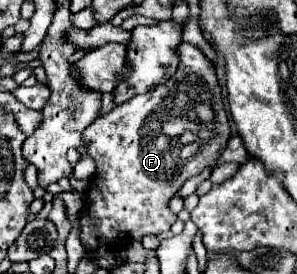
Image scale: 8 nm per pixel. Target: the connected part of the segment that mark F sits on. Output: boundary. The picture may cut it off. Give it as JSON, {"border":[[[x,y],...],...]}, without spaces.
{"border":[[[187,41],[179,45],[179,59],[177,73],[167,83],[155,87],[147,95],[137,95],[121,105],[115,105],[113,111],[97,117],[83,133],[87,153],[97,163],[97,173],[91,179],[85,205],[81,209],[81,243],[87,249],[95,249],[95,253],[99,253],[99,247],[111,249],[111,243],[119,233],[127,233],[129,237],[141,241],[147,233],[157,235],[169,231],[177,221],[177,215],[167,207],[169,199],[189,177],[199,175],[205,167],[215,167],[227,147],[229,119],[211,61],[199,47]]]}

